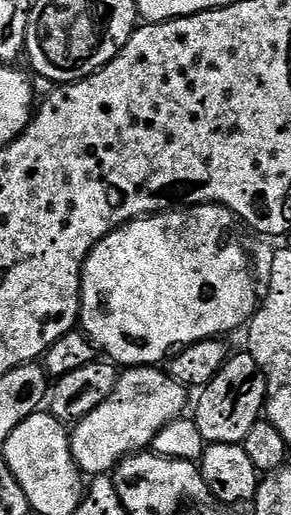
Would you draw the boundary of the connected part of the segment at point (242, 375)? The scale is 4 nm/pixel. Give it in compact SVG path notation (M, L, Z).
M231 353L207 386L201 387L199 394L202 395L198 398L198 407L192 413L192 419L203 443L232 446L242 444L253 426L263 417L266 384L249 353Z

